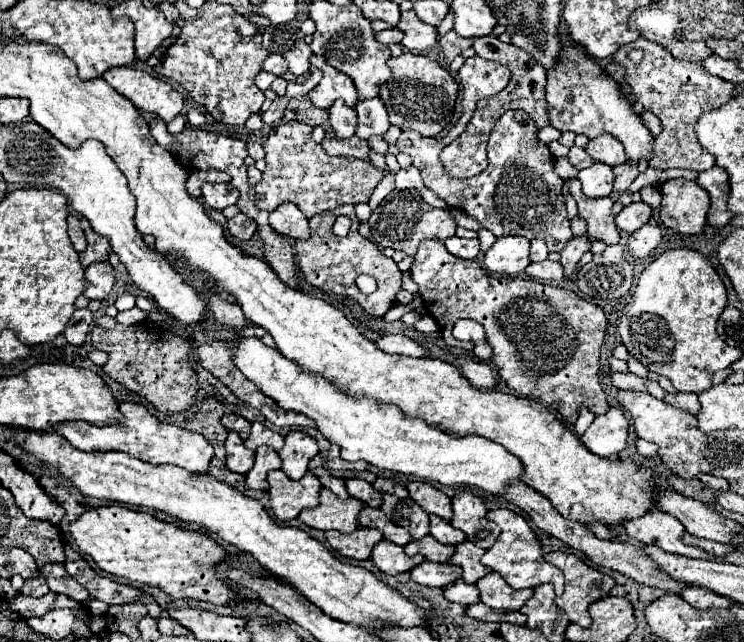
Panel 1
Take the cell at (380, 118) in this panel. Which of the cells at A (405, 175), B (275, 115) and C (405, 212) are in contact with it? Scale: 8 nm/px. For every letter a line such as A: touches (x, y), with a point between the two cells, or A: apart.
A: apart
B: apart
C: apart

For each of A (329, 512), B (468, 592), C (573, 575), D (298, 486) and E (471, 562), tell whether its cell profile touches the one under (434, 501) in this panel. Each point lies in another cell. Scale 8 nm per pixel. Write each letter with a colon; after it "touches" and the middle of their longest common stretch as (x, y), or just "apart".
A: apart
B: apart
C: apart
D: apart
E: apart

